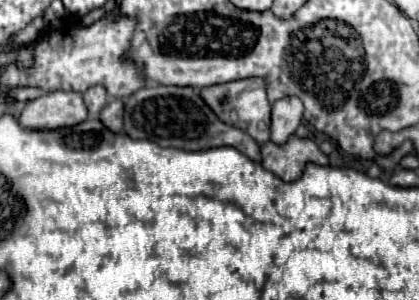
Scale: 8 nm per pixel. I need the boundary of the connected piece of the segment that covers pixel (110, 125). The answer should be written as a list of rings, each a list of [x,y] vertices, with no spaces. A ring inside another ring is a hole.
[[[111,99],[105,109],[101,111],[99,119],[103,121],[103,125],[107,129],[111,129],[113,133],[121,133],[123,131],[123,101],[121,99]]]

